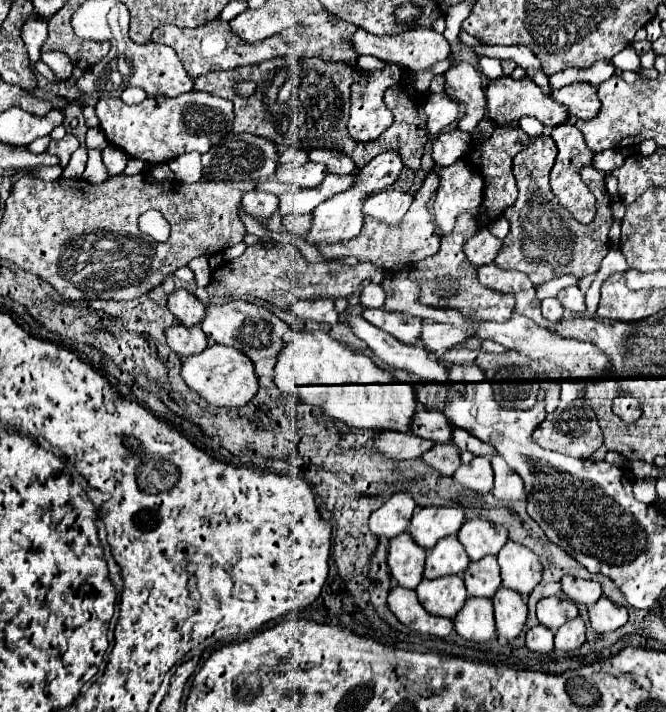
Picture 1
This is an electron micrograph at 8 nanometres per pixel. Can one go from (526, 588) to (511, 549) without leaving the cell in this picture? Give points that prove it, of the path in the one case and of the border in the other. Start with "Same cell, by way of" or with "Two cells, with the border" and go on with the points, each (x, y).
Same cell, by way of (524, 569)

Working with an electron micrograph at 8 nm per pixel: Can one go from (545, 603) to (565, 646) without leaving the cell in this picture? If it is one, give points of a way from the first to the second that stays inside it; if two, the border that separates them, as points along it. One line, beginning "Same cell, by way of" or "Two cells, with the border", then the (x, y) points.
Two cells, with the border (555, 633), (558, 631), (558, 628), (560, 628), (560, 626), (564, 625), (564, 622), (567, 622), (569, 619), (577, 618), (579, 616)

